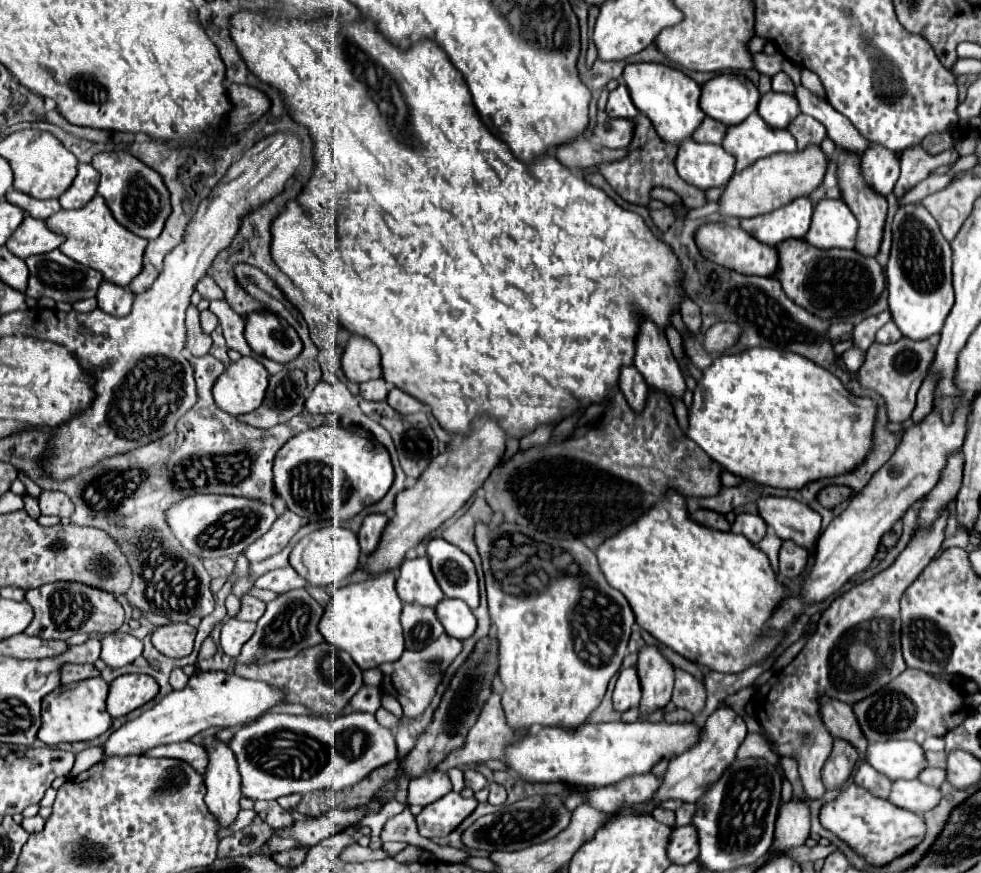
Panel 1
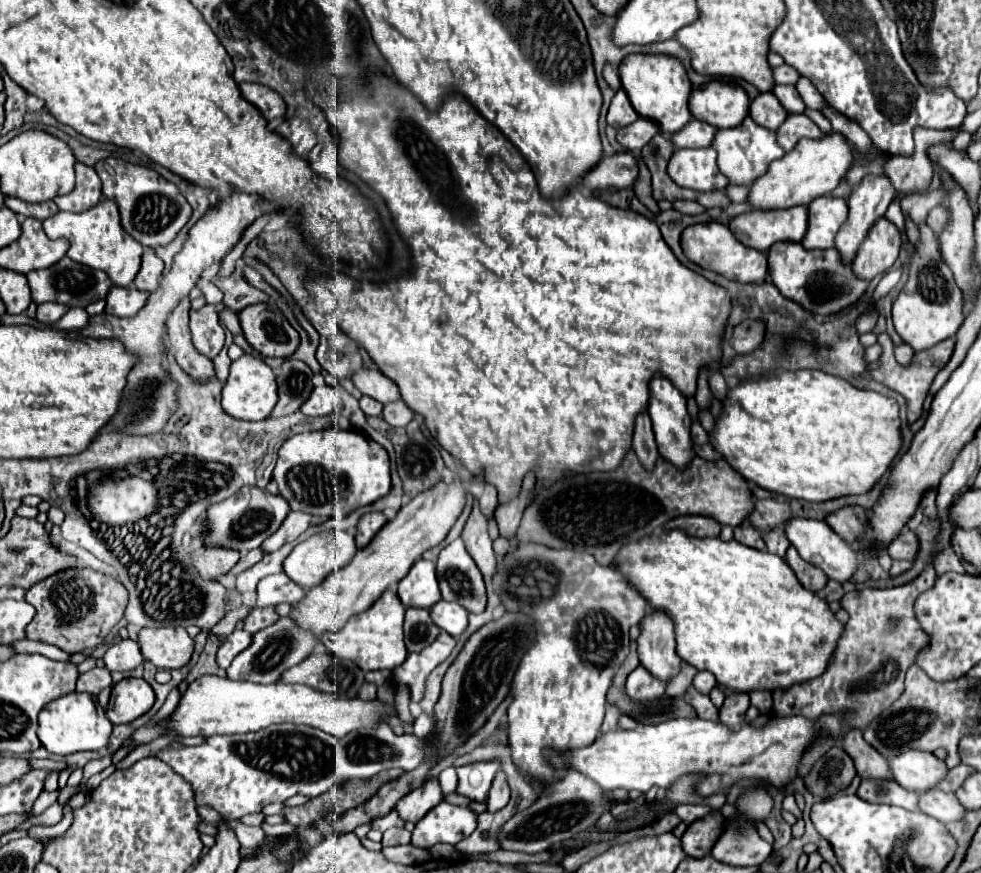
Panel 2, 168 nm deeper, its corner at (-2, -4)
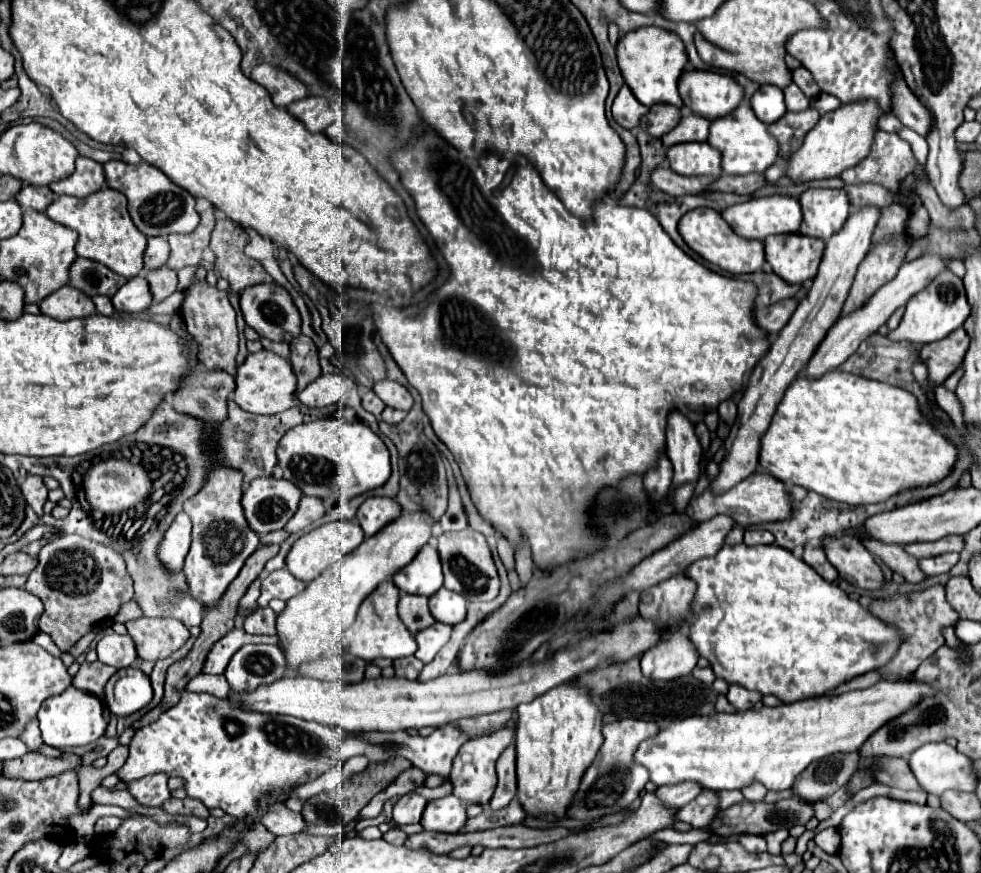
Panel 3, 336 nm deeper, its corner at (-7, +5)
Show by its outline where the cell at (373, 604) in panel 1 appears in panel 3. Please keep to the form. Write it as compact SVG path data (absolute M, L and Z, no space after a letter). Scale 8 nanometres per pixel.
M392 581L380 583L380 587L376 587L372 591L372 595L368 595L364 599L364 603L358 609L356 615L356 623L354 627L348 631L346 635L346 645L344 649L350 655L356 655L360 659L364 659L366 663L378 659L378 657L386 657L386 659L398 659L398 657L406 657L406 655L414 655L416 651L416 641L414 635L404 627L402 619L398 617L398 597L400 591Z

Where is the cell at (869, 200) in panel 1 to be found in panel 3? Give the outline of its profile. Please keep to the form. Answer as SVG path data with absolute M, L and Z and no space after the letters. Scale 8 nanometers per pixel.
M904 239L882 241L876 247L872 247L858 267L858 273L848 293L848 299L844 303L842 315L850 315L852 311L858 311L860 307L864 307L864 303L884 283L892 281L904 261L906 251L908 251L908 243Z

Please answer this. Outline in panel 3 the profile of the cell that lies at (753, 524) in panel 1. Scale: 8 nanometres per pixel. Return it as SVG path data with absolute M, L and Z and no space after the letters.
M746 529L744 533L746 545L760 545L760 543L774 543L774 537L764 529Z

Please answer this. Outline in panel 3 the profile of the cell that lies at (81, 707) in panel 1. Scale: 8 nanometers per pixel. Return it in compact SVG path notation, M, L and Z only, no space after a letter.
M68 687L60 695L48 697L38 711L42 741L50 747L56 747L56 749L94 743L96 739L100 739L104 735L106 725L108 725L102 711L104 709L102 709L102 703L98 697L88 695L86 691L80 691L76 687Z

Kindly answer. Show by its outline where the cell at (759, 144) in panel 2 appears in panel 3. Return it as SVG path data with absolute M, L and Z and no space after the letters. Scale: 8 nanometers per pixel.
M740 103L740 107L736 107L736 111L732 111L732 115L724 115L724 119L714 119L706 143L720 151L722 171L726 175L764 173L778 157L776 139L768 133L766 125L754 115L754 111L748 103Z

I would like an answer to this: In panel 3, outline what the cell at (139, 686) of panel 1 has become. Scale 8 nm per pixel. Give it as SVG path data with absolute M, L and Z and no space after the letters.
M118 669L104 687L104 703L116 717L126 717L152 701L150 679L138 669Z

